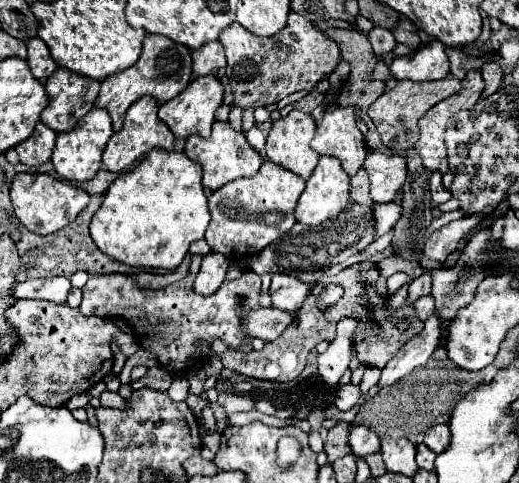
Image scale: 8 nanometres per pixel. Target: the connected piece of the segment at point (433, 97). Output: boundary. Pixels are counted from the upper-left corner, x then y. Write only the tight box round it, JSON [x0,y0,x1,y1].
[368,74,460,152]

